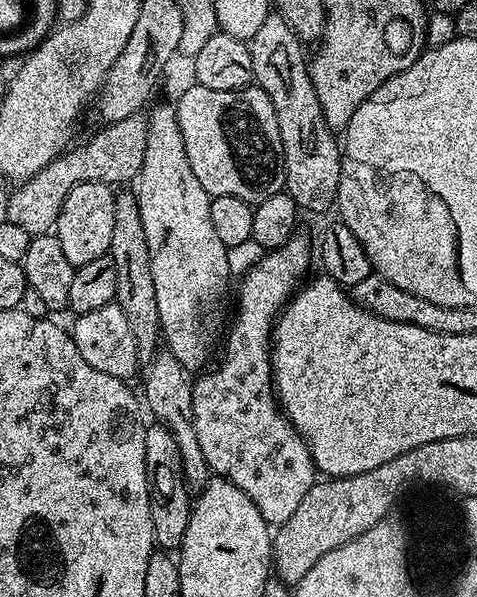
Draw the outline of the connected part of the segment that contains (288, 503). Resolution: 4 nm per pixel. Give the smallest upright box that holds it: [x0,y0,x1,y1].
[192,234,318,526]

